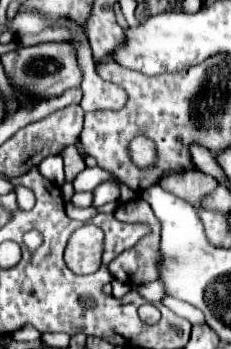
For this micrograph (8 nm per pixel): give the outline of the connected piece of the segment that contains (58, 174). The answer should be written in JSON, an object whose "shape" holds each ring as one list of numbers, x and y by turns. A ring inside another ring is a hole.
{"shape":[[56,154,56,156,48,156,44,158,40,164,38,164,40,172,48,178,48,180,54,180,54,184,62,186,64,184,64,170,62,170,62,158]]}

